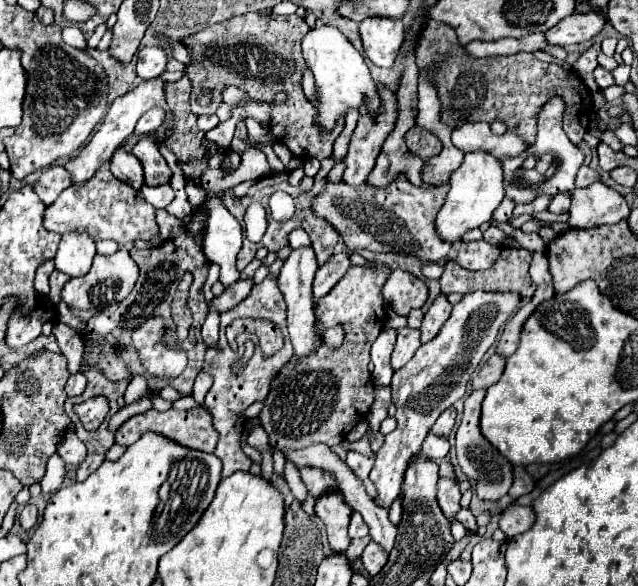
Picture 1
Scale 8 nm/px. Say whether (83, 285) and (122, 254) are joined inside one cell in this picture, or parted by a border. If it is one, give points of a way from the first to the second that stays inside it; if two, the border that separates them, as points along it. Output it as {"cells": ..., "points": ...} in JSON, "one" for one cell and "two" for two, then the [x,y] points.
{"cells":"one","points":[[85,284]]}

